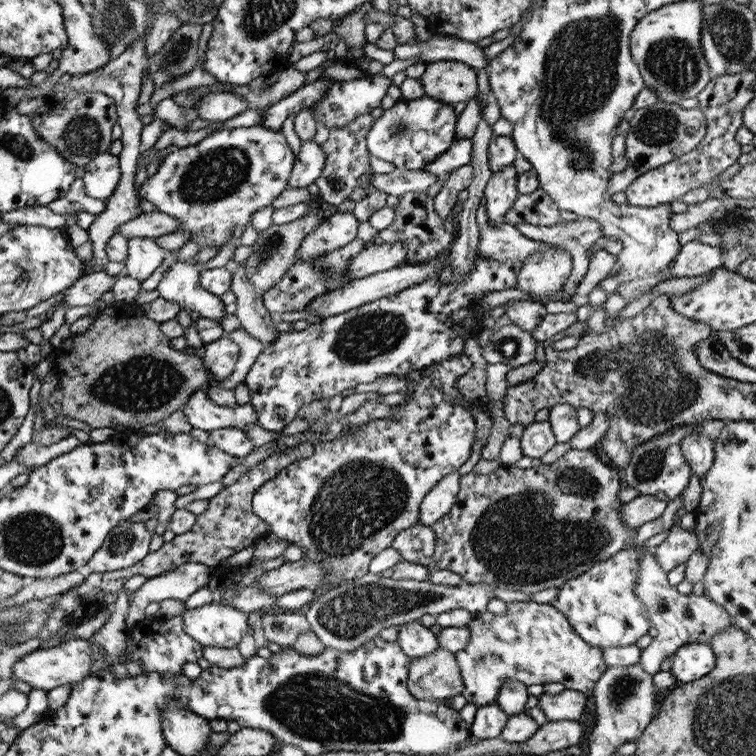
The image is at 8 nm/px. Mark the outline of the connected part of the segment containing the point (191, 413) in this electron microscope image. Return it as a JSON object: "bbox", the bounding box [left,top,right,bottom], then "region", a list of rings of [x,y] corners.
{"bbox":[181,388,257,432],"region":[[[204,388],[195,390],[181,411],[192,428],[206,432],[219,428],[239,428],[244,431],[244,428],[256,422],[257,418],[251,403],[236,404],[232,407],[217,406],[208,399]]]}

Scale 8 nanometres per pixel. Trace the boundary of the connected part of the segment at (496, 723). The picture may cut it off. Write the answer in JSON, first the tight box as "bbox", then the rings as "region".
{"bbox":[468,702,508,739],"region":[[[495,702],[476,707],[472,723],[468,727],[469,735],[474,738],[491,739],[500,736],[508,714]]]}

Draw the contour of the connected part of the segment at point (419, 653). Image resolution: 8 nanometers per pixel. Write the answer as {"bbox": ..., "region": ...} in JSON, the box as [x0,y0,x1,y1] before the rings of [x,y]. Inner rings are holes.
{"bbox":[395,620,439,659],"region":[[[418,620],[398,625],[395,641],[411,659],[425,656],[439,647],[437,635],[431,633]]]}

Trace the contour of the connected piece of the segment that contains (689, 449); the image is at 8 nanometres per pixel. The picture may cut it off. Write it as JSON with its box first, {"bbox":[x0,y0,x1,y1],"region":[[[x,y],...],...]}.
{"bbox":[680,434,714,477],"region":[[[689,434],[680,440],[680,453],[683,454],[687,462],[687,468],[694,472],[698,477],[702,477],[710,469],[714,458],[714,442],[709,442],[707,436],[701,434]]]}

